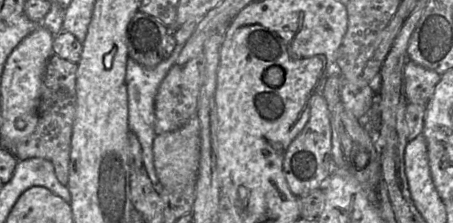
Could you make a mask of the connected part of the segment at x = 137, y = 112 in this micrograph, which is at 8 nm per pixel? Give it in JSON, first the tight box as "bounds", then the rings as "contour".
{"bounds":[126,45,183,184],"contour":[[[177,45],[171,56],[152,69],[147,69],[129,58],[126,66],[126,86],[128,96],[128,125],[130,132],[134,133],[142,148],[142,162],[144,169],[154,184],[158,184],[153,164],[153,142],[155,133],[155,99],[159,86],[170,68],[176,63],[177,56],[183,45]]]}

